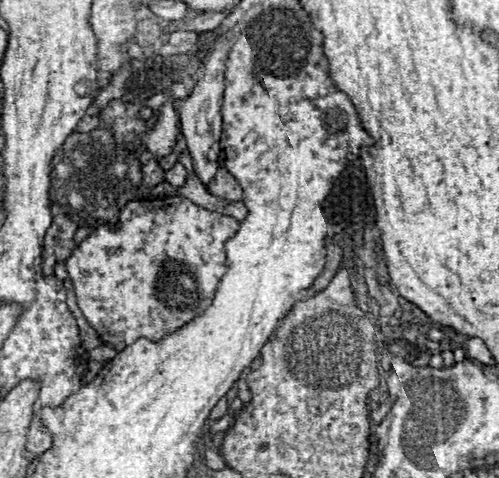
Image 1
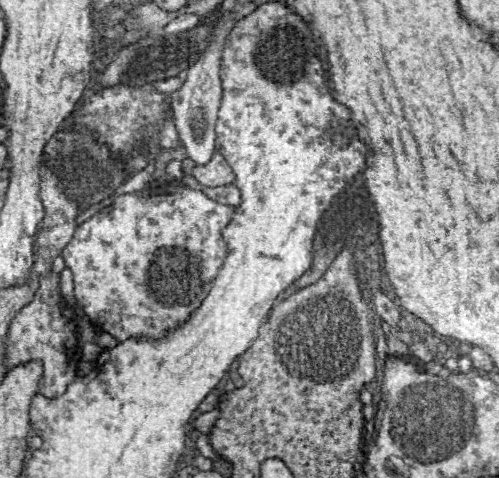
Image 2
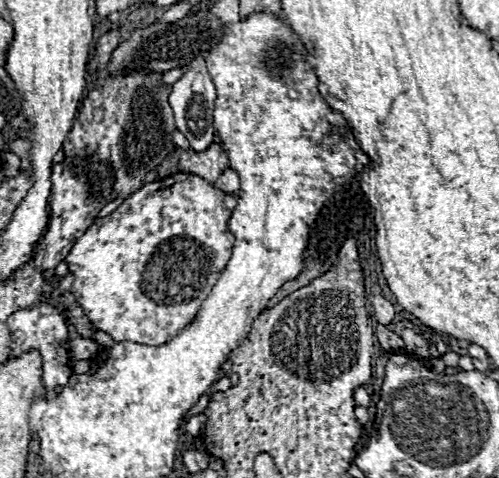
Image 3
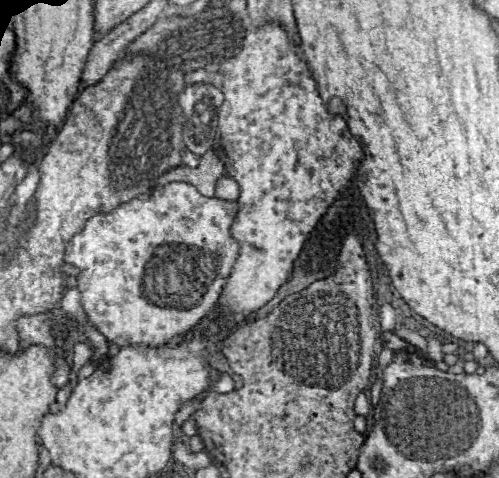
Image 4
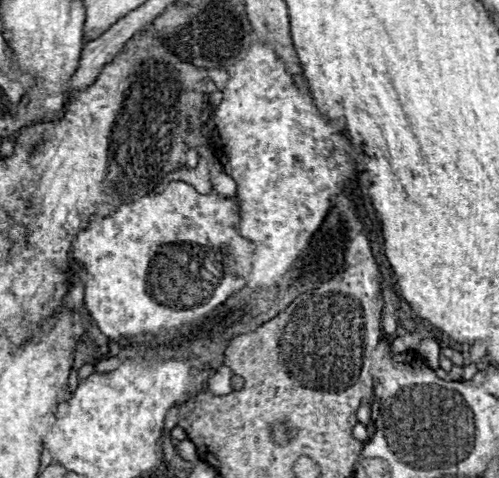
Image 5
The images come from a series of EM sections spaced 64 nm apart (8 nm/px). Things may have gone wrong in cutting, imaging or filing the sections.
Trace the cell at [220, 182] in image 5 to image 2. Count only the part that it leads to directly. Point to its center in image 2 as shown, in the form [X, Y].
[229, 195]

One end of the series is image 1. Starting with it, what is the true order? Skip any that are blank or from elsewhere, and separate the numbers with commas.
1, 2, 3, 4, 5

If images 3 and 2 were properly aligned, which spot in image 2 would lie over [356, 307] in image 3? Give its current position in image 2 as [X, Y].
[359, 310]

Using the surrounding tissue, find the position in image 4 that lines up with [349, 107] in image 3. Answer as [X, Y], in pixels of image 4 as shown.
[350, 103]

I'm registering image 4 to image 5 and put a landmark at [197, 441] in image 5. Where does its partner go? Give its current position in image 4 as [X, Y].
[205, 437]

